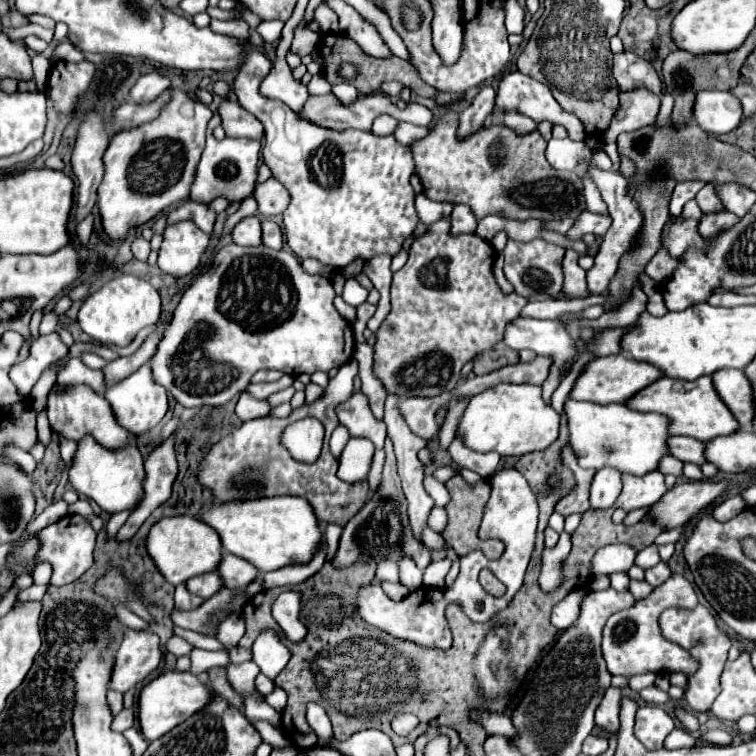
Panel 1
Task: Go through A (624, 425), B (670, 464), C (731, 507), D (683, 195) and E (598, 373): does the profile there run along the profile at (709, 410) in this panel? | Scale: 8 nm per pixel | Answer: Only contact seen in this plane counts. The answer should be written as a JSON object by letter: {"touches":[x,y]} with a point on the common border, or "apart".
{"A":{"touches":[651,412]},"B":"apart","C":"apart","D":"apart","E":{"touches":[642,388]}}

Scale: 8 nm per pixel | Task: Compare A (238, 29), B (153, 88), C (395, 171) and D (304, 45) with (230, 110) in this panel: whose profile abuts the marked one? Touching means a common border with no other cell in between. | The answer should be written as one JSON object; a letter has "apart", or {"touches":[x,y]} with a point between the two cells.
{"A":"apart","B":"apart","C":{"touches":[253,115]},"D":"apart"}

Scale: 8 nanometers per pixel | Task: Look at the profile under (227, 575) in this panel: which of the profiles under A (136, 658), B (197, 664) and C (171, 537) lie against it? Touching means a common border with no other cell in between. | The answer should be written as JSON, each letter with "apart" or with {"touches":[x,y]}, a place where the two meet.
{"A":"apart","B":"apart","C":{"touches":[218,561]}}

